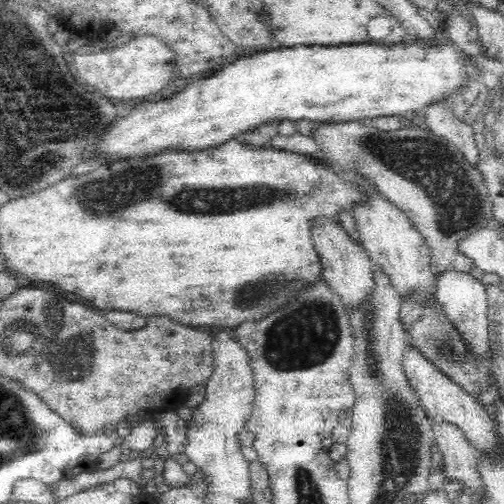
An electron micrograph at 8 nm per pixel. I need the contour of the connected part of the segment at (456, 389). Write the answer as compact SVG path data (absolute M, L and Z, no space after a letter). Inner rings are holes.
M409 345L402 355L401 368L408 385L420 400L430 421L449 421L461 428L468 440L477 448L492 448L496 439L492 437L492 422L490 414L476 403L454 382L451 382L442 372L439 372L415 347Z

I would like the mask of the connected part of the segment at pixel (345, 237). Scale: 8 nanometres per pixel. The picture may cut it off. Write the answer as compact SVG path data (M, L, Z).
M312 216L308 220L308 233L312 239L312 247L318 255L320 275L327 280L329 287L342 297L347 307L362 302L372 286L372 267L367 250L356 239L350 238L337 216Z

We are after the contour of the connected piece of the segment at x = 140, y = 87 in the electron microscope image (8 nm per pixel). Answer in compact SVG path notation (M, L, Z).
M140 37L112 51L88 53L86 49L78 48L73 55L79 80L108 98L143 98L161 91L173 80L174 53L156 37Z

